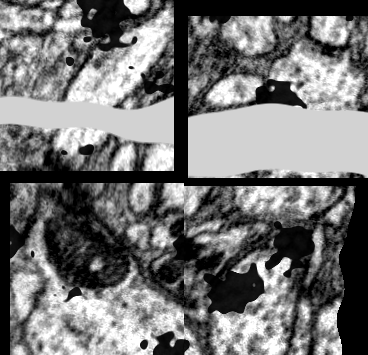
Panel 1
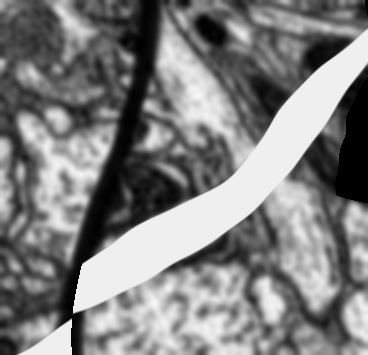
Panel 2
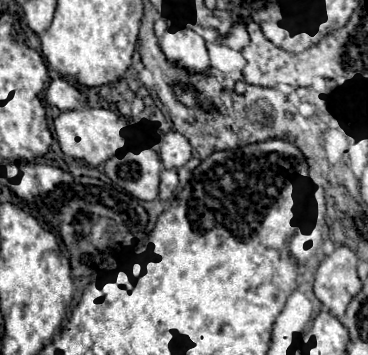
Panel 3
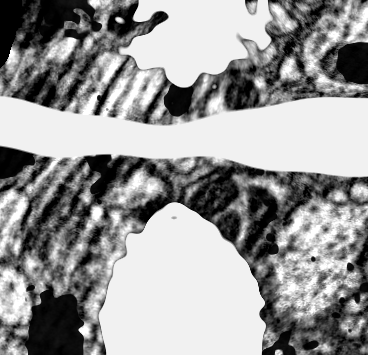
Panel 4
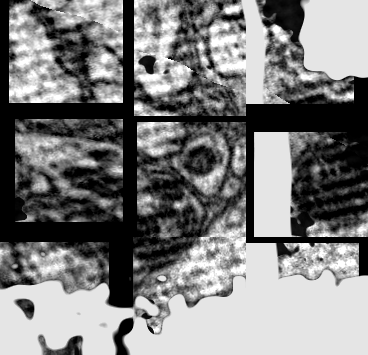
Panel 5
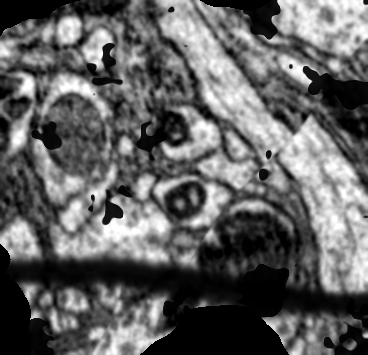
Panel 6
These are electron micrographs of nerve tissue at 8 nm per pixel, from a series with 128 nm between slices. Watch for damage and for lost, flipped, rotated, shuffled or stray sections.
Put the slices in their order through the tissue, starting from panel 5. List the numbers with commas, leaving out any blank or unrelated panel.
5, 3, 1, 4, 2, 6

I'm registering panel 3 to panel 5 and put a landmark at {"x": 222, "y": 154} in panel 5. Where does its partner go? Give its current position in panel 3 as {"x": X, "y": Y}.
{"x": 151, "y": 157}

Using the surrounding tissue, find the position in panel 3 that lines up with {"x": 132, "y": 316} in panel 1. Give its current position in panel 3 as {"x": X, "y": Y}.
{"x": 172, "y": 288}

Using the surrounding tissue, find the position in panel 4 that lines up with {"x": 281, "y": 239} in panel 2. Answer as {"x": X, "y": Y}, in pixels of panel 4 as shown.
{"x": 92, "y": 218}

